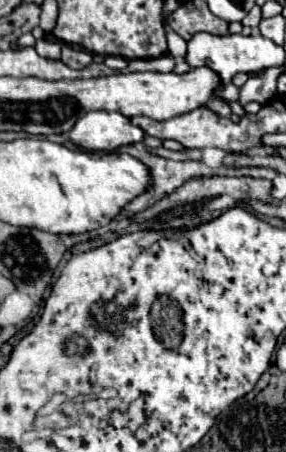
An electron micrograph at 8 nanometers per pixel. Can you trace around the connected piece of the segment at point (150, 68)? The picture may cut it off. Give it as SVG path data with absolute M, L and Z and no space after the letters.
M170 54L148 60L130 60L126 68L126 72L172 72L172 70L174 70L174 58Z

